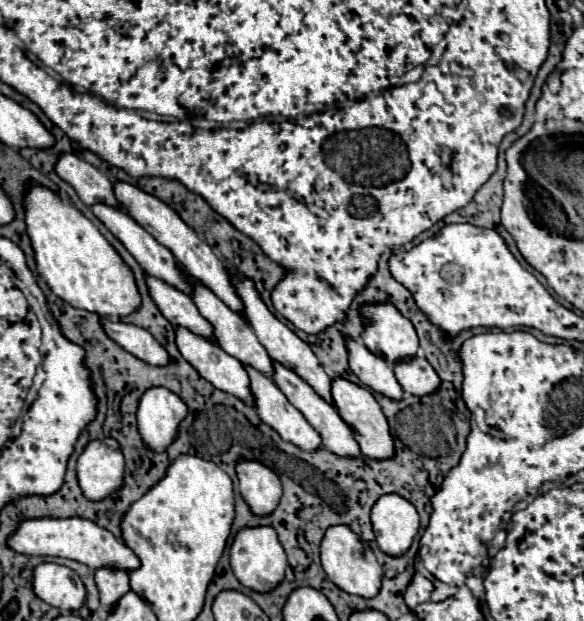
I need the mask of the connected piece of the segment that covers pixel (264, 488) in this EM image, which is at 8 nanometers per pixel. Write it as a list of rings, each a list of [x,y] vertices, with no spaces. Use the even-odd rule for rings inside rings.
[[[239,460],[237,466],[239,490],[255,514],[269,514],[281,498],[281,482],[277,474],[257,460]]]

